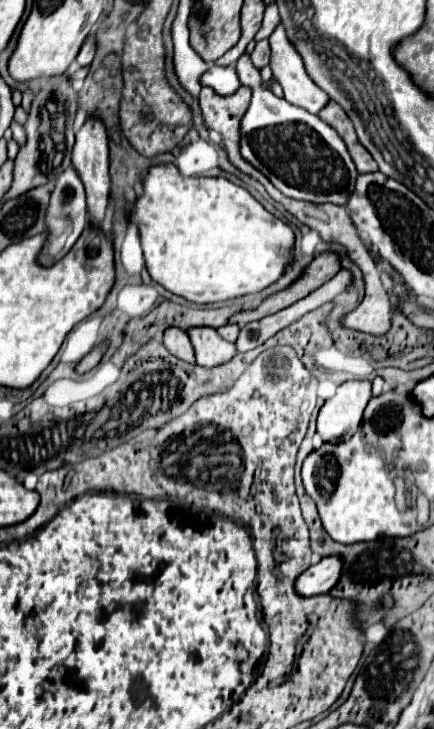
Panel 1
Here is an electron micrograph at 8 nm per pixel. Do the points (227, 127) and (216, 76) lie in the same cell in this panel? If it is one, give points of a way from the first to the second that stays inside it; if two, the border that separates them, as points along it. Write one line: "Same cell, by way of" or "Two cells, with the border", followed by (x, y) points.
Two cells, with the border (201, 87), (212, 88), (212, 90), (216, 91), (220, 96), (228, 97), (229, 95), (235, 94), (243, 85)

